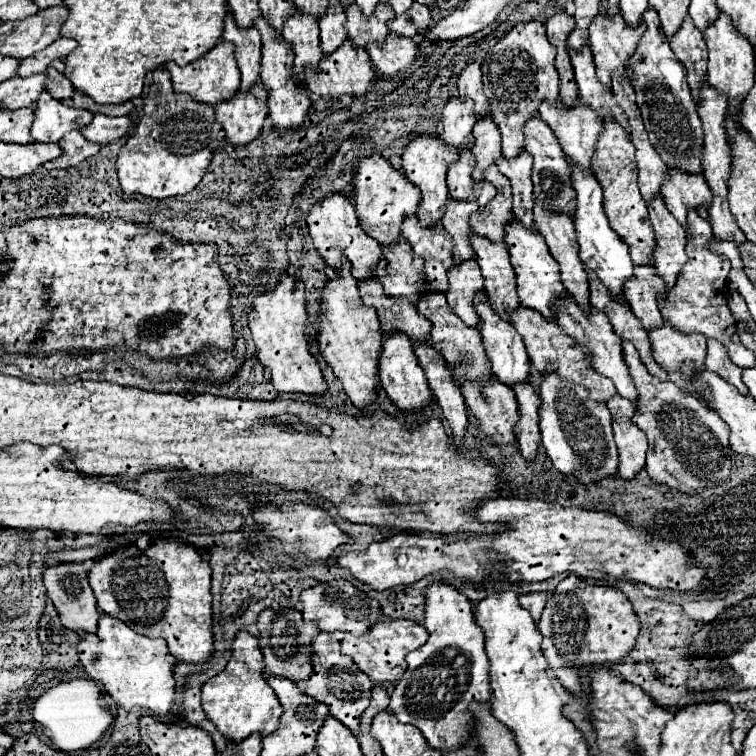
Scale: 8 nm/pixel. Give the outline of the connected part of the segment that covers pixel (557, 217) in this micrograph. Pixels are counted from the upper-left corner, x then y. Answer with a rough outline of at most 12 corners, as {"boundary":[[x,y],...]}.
{"boundary":[[534,206],[564,288],[590,314],[588,272],[572,218]]}

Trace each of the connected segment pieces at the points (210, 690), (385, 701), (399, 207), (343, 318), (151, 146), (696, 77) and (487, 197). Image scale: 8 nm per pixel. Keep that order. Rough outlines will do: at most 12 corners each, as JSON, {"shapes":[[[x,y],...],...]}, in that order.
{"shapes":[[[236,634],[202,708],[234,744],[268,736],[284,708],[258,640]],[[374,686],[370,706],[360,718],[360,732],[370,732],[372,718],[387,710],[390,696],[384,686]],[[380,154],[356,164],[356,212],[394,248],[422,194]],[[350,264],[322,294],[320,352],[352,404],[376,402],[382,330]],[[154,70],[116,170],[124,194],[192,192],[218,138],[214,108]],[[690,16],[670,38],[688,72],[692,100],[702,104],[708,54]],[[462,152],[448,170],[452,200],[486,206],[496,188],[474,180],[474,156]]]}

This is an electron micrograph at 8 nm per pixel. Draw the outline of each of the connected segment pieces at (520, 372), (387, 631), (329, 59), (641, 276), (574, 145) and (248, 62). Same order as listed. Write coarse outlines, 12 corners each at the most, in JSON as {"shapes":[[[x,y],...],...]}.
{"shapes":[[[478,300],[480,332],[496,380],[530,382],[522,336]],[[382,618],[344,632],[342,654],[376,684],[398,682],[428,630]],[[350,40],[306,86],[322,100],[366,96],[378,74]],[[636,266],[626,298],[646,330],[664,324],[666,286],[654,266]],[[582,102],[542,104],[566,156],[594,176],[604,122]],[[228,14],[222,38],[234,44],[240,92],[260,80],[260,32]]]}

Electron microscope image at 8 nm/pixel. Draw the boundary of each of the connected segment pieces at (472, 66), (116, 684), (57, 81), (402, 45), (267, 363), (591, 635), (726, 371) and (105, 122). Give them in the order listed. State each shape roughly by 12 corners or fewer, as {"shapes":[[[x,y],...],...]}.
{"shapes":[[[470,62],[458,78],[458,96],[474,102],[476,120],[486,118],[480,64]],[[102,614],[78,656],[124,710],[166,716],[176,698],[164,640]],[[64,60],[48,68],[46,90],[58,100],[68,100],[74,86],[64,76]],[[388,34],[374,58],[384,76],[404,72],[420,54],[414,40]],[[280,276],[248,316],[278,392],[322,396],[304,286]],[[570,574],[538,630],[570,694],[590,664],[622,660],[640,622],[618,588]],[[708,340],[706,370],[748,394],[742,368],[718,340]],[[94,114],[80,132],[90,142],[110,144],[128,134],[128,116]]]}

